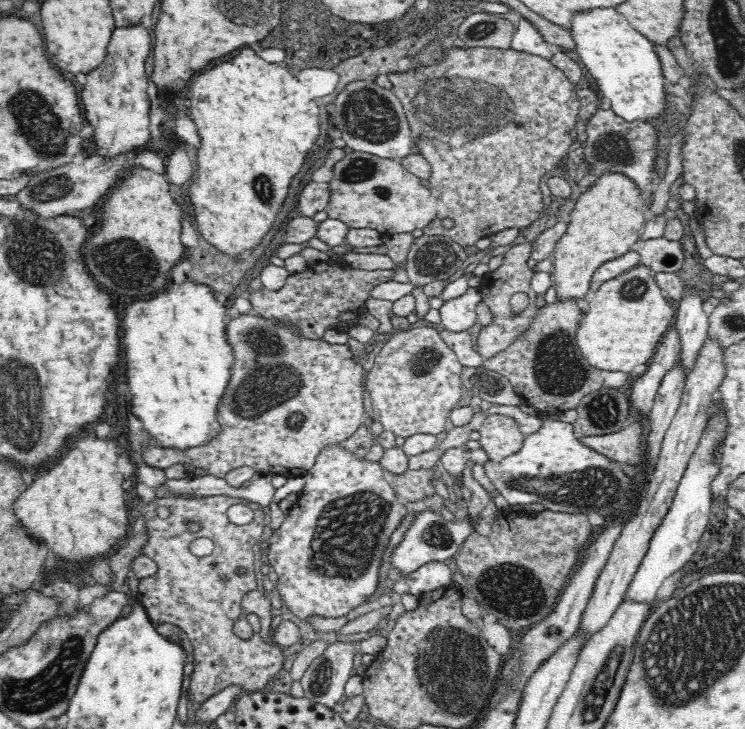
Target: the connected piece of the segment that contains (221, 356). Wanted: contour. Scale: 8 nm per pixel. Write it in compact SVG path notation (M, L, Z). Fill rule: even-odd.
M190 278L182 284L170 282L166 286L168 292L166 302L154 300L150 304L184 304L186 306L146 306L136 304L128 306L122 316L122 350L124 350L124 366L126 366L126 382L132 394L132 412L144 422L144 429L165 448L188 450L202 446L216 438L220 425L216 421L216 409L220 396L230 378L229 368L235 356L226 336L226 320L229 307L216 300L212 287Z

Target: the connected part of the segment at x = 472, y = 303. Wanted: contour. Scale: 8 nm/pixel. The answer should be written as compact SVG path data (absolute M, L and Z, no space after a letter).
M468 287L466 292L442 303L439 308L439 328L462 332L477 322L476 304L482 300L479 287Z

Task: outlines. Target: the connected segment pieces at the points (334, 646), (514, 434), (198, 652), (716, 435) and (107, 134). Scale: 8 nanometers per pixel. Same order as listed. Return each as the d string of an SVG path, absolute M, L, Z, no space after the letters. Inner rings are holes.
M374 635L363 640L337 639L330 643L322 655L317 656L308 665L306 672L299 680L304 689L306 698L314 702L333 707L342 695L345 694L346 681L352 676L352 662L358 654L378 654L386 646L386 637Z
M500 415L488 417L478 432L482 448L494 461L504 460L506 456L518 452L525 437L512 418Z
M136 495L129 496L128 503L132 511L132 518L140 520L144 524L145 543L140 548L140 555L149 557L157 564L154 574L139 580L139 589L137 598L147 610L150 620L158 628L166 622L179 626L186 632L194 647L194 671L191 675L189 684L189 696L201 703L206 699L214 697L223 692L228 686L239 686L244 690L262 691L266 682L278 673L282 668L281 649L272 647L265 643L260 637L260 618L254 613L244 614L242 611L242 596L249 590L256 590L256 577L254 577L254 548L255 542L258 542L262 529L266 526L262 506L254 502L244 502L243 499L226 498L225 496L209 496L204 498L196 497L166 497L146 501ZM234 504L245 504L250 510L253 510L255 516L250 522L238 525L230 521L228 510ZM158 506L167 506L171 510L171 515L167 519L160 519L156 515ZM188 520L196 520L202 524L199 533L190 533L186 529ZM205 536L214 543L214 551L208 556L194 556L190 551L190 544L195 538ZM238 566L247 568L245 575L236 575L234 569ZM245 616L245 622L249 633L247 639L241 638L234 632L234 624L239 618Z
M725 410L714 421L708 421L706 432L702 434L699 446L689 461L683 478L680 480L670 510L664 516L660 526L656 528L654 536L650 540L648 553L644 556L634 575L626 592L626 597L636 599L636 601L654 602L656 590L662 584L662 580L674 574L676 570L680 570L696 552L698 540L700 540L702 532L708 524L708 513L710 512L710 504L712 504L710 482L718 474L719 462L721 461L721 455L714 461L712 452L718 448L718 440L725 440L726 434L728 434L728 417L726 417Z
M142 22L115 26L103 61L86 74L79 100L85 106L89 124L94 127L98 150L108 158L144 148L150 138L150 105L145 91L150 79L144 71L144 60L150 50L152 36Z

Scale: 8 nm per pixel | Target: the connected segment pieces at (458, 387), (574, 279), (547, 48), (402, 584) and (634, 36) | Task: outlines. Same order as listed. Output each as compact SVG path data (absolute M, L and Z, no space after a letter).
M420 323L408 329L393 330L369 370L367 390L374 419L384 426L384 431L404 439L448 431L449 415L462 396L462 366L454 349L441 339L438 327Z
M606 172L573 203L566 232L556 241L552 256L553 279L558 299L582 298L589 290L593 272L608 260L622 256L632 245L640 245L647 197L624 173Z
M520 19L520 26L512 37L511 47L551 60L557 49L536 30L528 19Z
M444 561L430 562L423 564L412 572L410 576L404 576L396 581L391 590L402 595L404 593L412 593L413 595L420 596L423 592L428 592L437 589L441 586L448 586L452 583L450 578L450 568Z
M586 8L580 12L574 12L571 18L569 31L574 41L576 54L598 84L600 98L610 102L614 115L632 122L636 119L644 120L663 114L664 106L670 102L664 89L665 78L662 65L650 39L638 32L615 8Z

